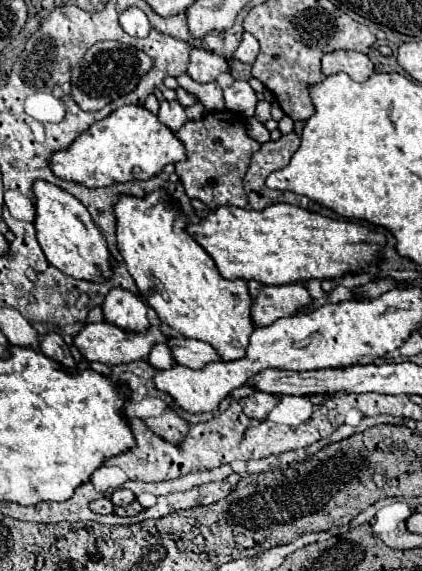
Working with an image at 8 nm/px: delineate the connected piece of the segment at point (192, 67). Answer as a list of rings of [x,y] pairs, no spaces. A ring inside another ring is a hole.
[[[193,49],[191,51],[191,63],[189,63],[187,73],[197,83],[215,81],[217,75],[223,71],[229,71],[229,63],[225,57],[213,53],[213,51],[205,51],[205,49]]]

